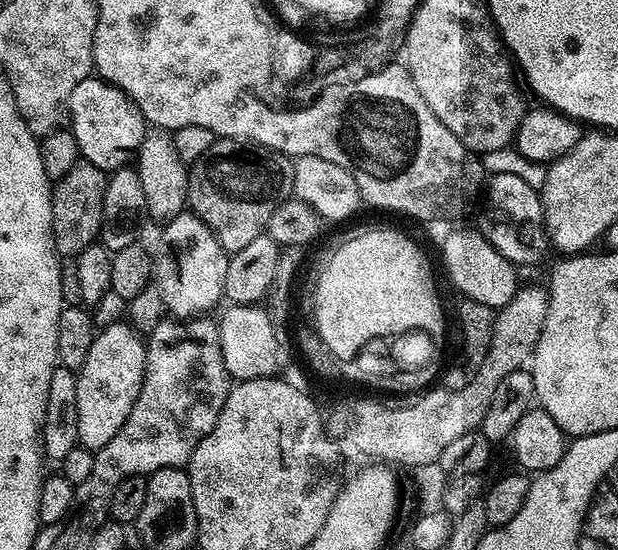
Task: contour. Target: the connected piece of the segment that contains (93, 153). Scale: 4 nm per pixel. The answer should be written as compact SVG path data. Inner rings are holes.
M95 75L87 76L74 86L66 105L66 116L69 121L72 119L70 130L87 163L98 166L106 174L133 163L146 131L146 121L135 102L121 88Z

